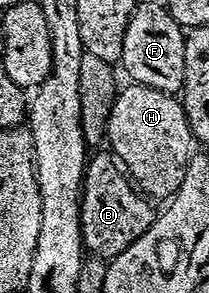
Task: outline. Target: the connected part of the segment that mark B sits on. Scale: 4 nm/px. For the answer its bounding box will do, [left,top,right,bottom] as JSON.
[79,150,157,255]

